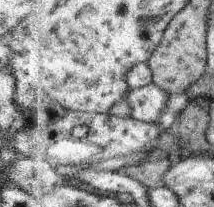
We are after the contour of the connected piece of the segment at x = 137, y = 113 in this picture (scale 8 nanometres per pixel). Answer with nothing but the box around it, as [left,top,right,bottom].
[127,81,169,123]

